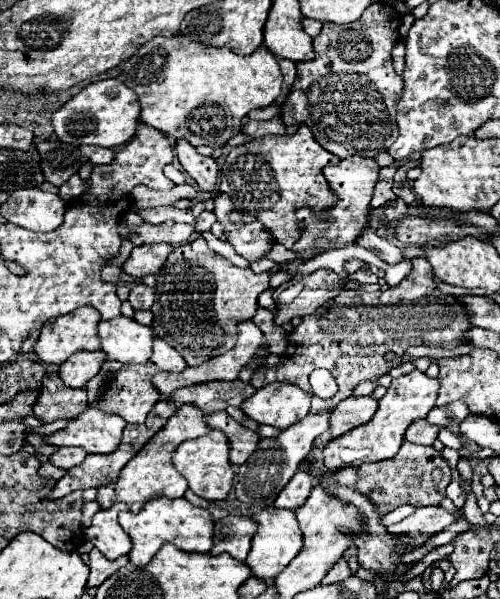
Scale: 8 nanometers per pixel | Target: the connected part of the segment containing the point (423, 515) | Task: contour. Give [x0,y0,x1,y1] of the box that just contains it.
[388,505,460,545]

